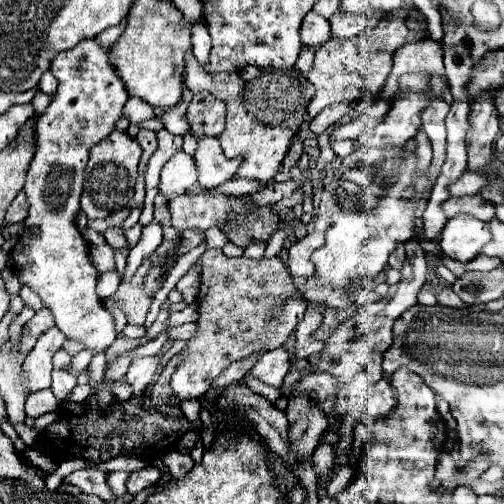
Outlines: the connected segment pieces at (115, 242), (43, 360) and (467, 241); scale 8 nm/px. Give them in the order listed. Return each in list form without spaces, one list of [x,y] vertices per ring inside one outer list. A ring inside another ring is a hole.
[[[110,228],[104,232],[104,238],[106,238],[106,244],[112,246],[114,250],[120,250],[120,248],[130,248],[126,236],[124,236],[124,230],[122,228]]]
[[[50,328],[44,332],[28,358],[24,360],[24,386],[26,394],[46,390],[50,388],[50,378],[52,378],[52,356],[62,348],[66,342],[66,336],[58,328]]]
[[[460,214],[446,222],[440,236],[440,250],[444,256],[470,262],[478,256],[480,248],[490,240],[490,228],[486,222],[476,220],[474,216]]]

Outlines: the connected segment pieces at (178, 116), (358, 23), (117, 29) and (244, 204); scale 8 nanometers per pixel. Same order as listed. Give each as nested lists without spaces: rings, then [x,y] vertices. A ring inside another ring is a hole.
[[[184,84],[184,92],[182,92],[182,100],[160,114],[160,120],[164,124],[164,128],[170,132],[170,134],[178,134],[178,136],[184,136],[190,132],[190,124],[188,124],[188,118],[186,118],[186,110],[188,110],[188,104],[192,100],[192,90]]]
[[[378,13],[372,18],[360,14],[336,14],[330,18],[330,32],[332,38],[352,38],[358,36],[366,27],[375,27],[382,16]]]
[[[124,20],[122,24],[118,24],[118,26],[112,26],[112,28],[104,30],[104,32],[96,38],[96,42],[98,42],[102,48],[112,48],[112,44],[118,40],[118,36],[124,32],[124,28],[126,28],[126,20]]]
[[[184,194],[176,200],[170,200],[168,208],[170,208],[170,222],[178,232],[186,228],[206,232],[208,228],[218,226],[230,238],[230,242],[234,242],[240,248],[246,248],[250,240],[268,242],[280,224],[280,216],[274,214],[270,206],[260,208],[254,202],[244,200],[240,196],[204,196],[204,194],[186,196]]]

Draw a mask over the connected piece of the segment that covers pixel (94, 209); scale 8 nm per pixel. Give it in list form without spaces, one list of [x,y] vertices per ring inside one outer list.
[[[114,130],[104,140],[100,140],[100,144],[90,148],[90,160],[84,170],[84,192],[80,200],[80,208],[88,220],[106,218],[132,202],[140,154],[142,154],[140,144],[126,132],[118,130]]]

